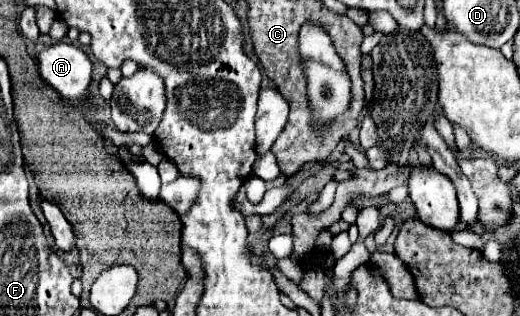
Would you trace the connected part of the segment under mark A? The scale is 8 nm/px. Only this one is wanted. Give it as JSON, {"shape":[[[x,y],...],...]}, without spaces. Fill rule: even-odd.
{"shape":[[[53,43],[37,55],[39,77],[71,103],[91,103],[91,61],[73,43]]]}

